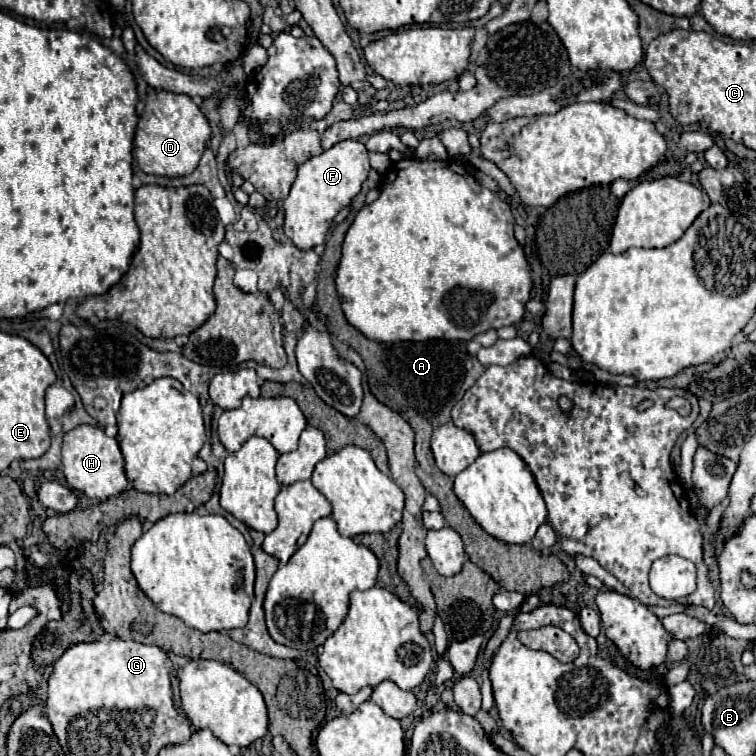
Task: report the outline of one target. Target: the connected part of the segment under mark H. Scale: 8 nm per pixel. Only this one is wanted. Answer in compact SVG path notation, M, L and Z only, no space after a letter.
M79 425L63 437L63 473L69 487L81 491L89 499L105 501L125 491L127 475L125 461L117 439L111 439L95 425Z

